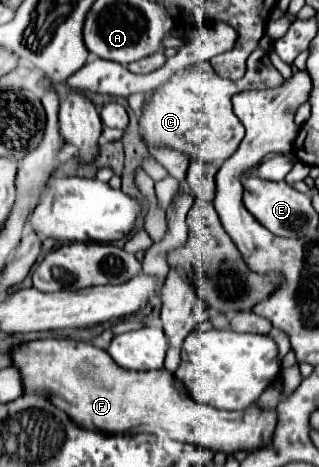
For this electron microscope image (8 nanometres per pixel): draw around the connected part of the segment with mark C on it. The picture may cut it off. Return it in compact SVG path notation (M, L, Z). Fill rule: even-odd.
M255 49L247 59L247 71L241 79L231 81L213 73L209 61L197 63L193 67L175 71L165 83L153 89L147 105L139 115L139 133L143 143L153 147L171 147L183 155L201 161L209 161L221 167L227 157L231 157L245 137L241 121L235 117L231 107L231 97L247 89L269 89L283 83L281 73L273 67L269 55L263 49Z

